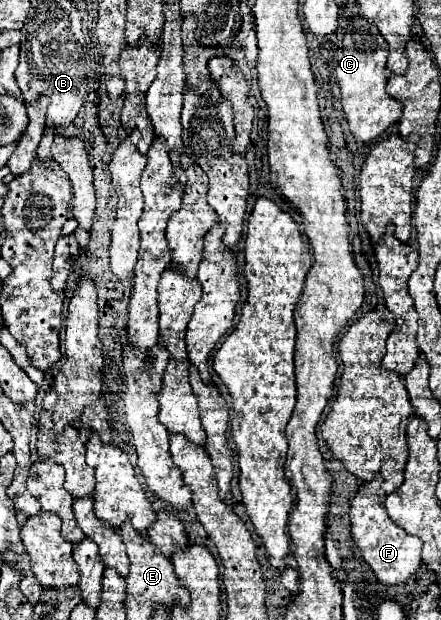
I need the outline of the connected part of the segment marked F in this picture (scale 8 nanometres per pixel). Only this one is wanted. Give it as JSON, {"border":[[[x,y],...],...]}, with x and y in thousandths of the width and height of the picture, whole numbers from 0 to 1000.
{"border":[[[855,763],[855,769],[841,779],[823,779],[810,792],[810,798],[796,808],[791,837],[796,837],[796,873],[828,902],[828,908],[841,915],[841,921],[855,927],[859,940],[868,944],[909,944],[918,940],[955,911],[955,882],[959,873],[950,866],[923,863],[905,847],[887,840],[887,834],[873,824],[873,795],[864,789],[868,769]]]}

